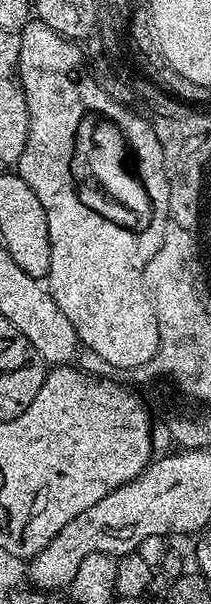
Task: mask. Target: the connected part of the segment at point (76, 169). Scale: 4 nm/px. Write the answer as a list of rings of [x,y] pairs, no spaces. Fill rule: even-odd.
[[[29,21],[26,26],[21,27],[19,32],[20,48],[18,49],[18,69],[20,70],[20,84],[22,89],[26,93],[26,109],[30,113],[30,133],[26,137],[26,149],[22,149],[22,157],[18,164],[18,174],[22,177],[22,181],[26,181],[26,185],[30,185],[30,189],[34,189],[35,195],[38,197],[38,201],[42,201],[42,209],[46,209],[46,215],[52,215],[52,224],[50,224],[50,269],[48,270],[48,278],[46,280],[46,286],[50,294],[54,297],[54,301],[58,305],[58,309],[62,309],[62,313],[66,313],[66,317],[70,317],[70,325],[74,325],[76,330],[77,340],[81,344],[84,343],[101,359],[104,363],[109,363],[112,367],[145,367],[147,368],[151,364],[152,358],[156,355],[158,349],[158,317],[154,313],[154,305],[152,304],[152,298],[148,296],[147,290],[144,285],[144,270],[146,265],[150,261],[150,257],[154,257],[154,253],[158,253],[158,245],[162,245],[162,237],[166,233],[166,229],[170,225],[170,221],[165,215],[148,215],[148,177],[152,177],[152,165],[156,167],[158,161],[160,161],[160,151],[157,147],[156,139],[152,138],[152,133],[156,129],[152,126],[151,122],[143,114],[135,115],[127,106],[127,102],[110,97],[104,92],[100,86],[97,85],[95,78],[90,74],[89,68],[86,66],[85,52],[82,50],[79,42],[68,39],[62,33],[58,33],[54,29],[50,29],[50,25],[41,23],[39,21]]]

